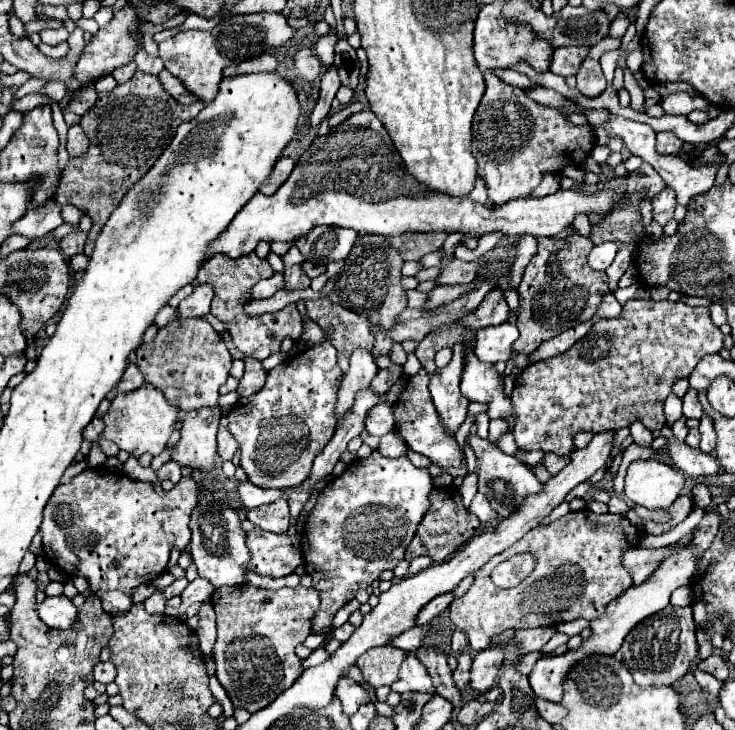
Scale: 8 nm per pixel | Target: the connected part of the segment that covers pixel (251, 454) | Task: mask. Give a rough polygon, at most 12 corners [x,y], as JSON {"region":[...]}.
{"region":[[323,342],[269,370],[227,420],[259,488],[309,476],[341,376]]}

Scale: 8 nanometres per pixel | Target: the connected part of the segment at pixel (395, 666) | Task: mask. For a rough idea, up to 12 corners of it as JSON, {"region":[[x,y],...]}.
{"region":[[367,650],[357,660],[365,680],[379,688],[399,678],[405,650]]}

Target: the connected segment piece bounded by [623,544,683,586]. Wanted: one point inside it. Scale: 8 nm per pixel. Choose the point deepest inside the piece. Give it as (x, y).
(640, 562)

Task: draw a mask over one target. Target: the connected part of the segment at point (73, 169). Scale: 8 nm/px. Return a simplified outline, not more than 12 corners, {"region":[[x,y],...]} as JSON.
{"region":[[157,76],[101,92],[55,200],[89,214],[85,256],[125,190],[201,102]]}

